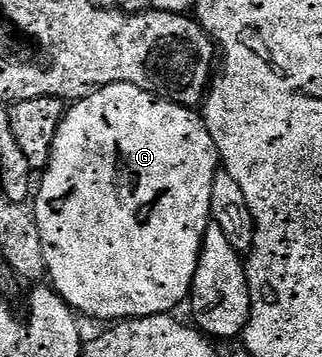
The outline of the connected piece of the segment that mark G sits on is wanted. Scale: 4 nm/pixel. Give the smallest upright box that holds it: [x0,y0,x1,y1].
[31,84,218,322]

